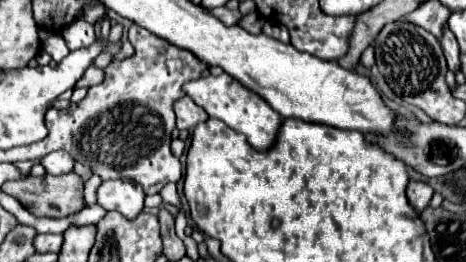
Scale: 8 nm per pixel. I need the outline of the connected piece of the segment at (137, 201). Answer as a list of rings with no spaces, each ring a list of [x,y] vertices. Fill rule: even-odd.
[[[108,180],[98,188],[98,204],[106,210],[116,210],[124,218],[134,220],[144,210],[144,190],[134,182]]]

